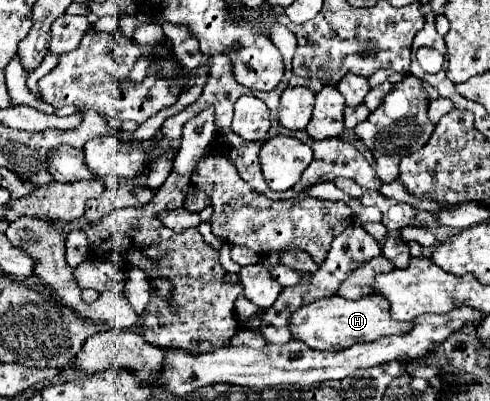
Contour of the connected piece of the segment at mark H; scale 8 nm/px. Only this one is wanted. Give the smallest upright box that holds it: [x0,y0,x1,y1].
[291,294,413,352]

